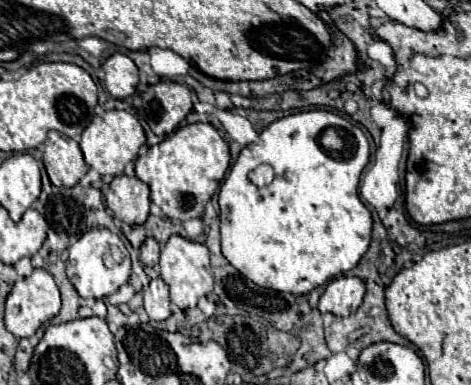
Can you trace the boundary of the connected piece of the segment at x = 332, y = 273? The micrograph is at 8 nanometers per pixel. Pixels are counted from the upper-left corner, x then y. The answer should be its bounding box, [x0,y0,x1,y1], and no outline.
[219,111,371,295]

